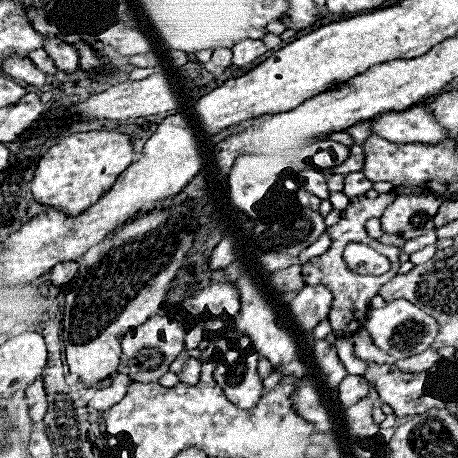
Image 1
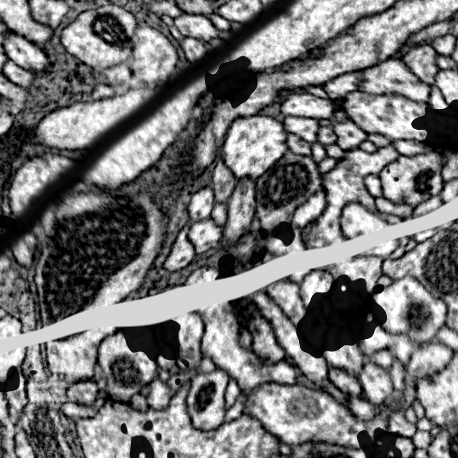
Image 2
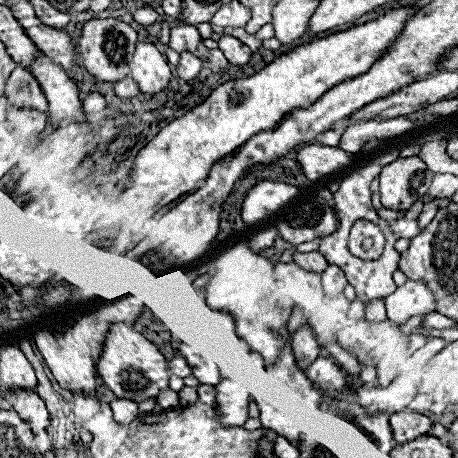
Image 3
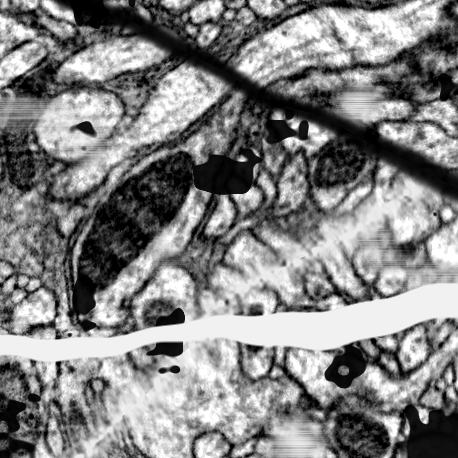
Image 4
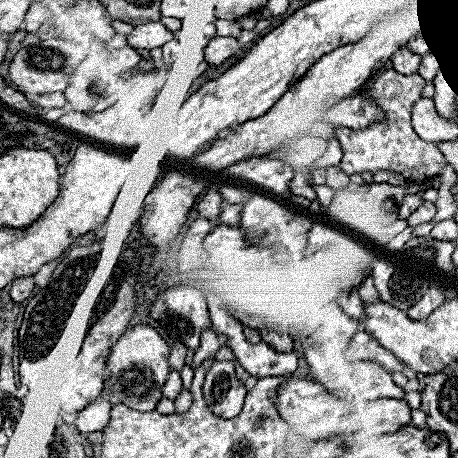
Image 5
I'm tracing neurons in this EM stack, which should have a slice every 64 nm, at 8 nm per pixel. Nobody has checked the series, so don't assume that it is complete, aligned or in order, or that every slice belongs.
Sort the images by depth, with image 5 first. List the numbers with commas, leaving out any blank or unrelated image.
5, 1, 2, 4, 3

